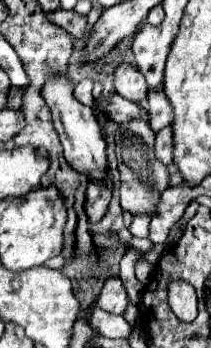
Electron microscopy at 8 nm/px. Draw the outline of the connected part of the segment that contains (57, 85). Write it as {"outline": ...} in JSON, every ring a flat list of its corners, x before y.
{"outline":[[59,75,51,77,45,83,45,87,43,87,43,99,51,107,55,131,59,133,59,139,61,139,63,149,65,149,65,161,77,173,85,175,89,181,107,185,113,179,113,175,111,175,111,169,109,169,109,163,107,163,107,143,105,143,105,137,101,133,101,127,99,127,99,123,95,119,93,109,87,107,87,105,83,105,83,103,79,103,73,97,71,79,59,77]]}

